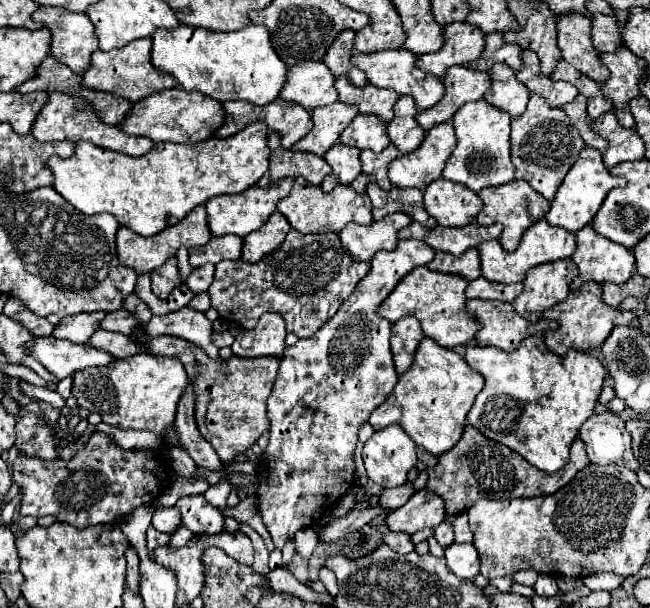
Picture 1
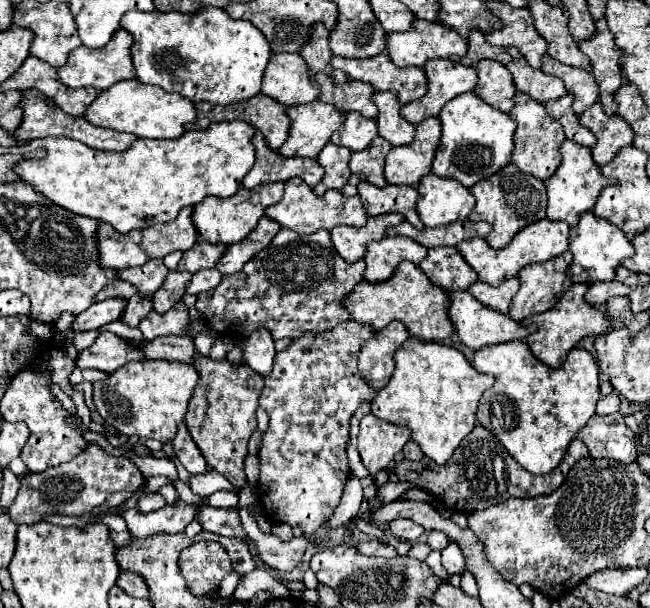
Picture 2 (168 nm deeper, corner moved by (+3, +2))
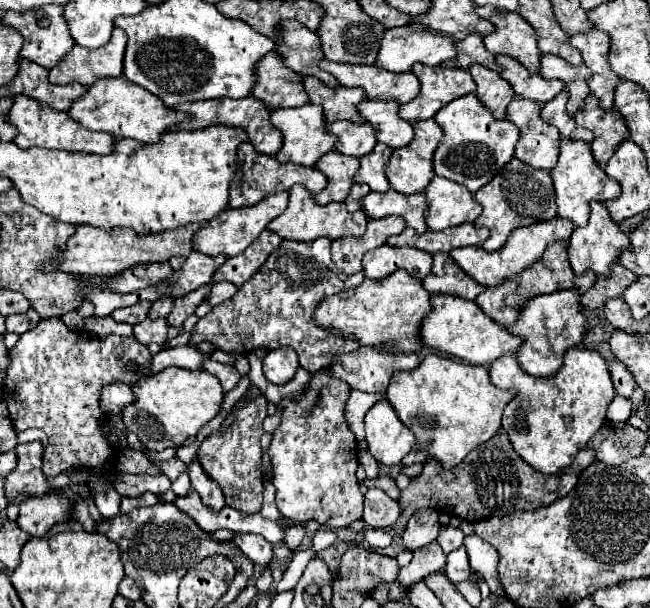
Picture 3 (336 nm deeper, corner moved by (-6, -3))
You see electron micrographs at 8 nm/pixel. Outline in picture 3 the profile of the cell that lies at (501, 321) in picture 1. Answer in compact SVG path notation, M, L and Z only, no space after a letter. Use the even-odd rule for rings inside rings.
M432 295L430 299L432 311L422 319L420 325L420 341L426 347L456 355L472 365L490 365L502 355L516 353L520 345L520 337L510 335L504 327L496 325L490 317L482 313L482 309L474 301L464 301L462 297L452 295Z

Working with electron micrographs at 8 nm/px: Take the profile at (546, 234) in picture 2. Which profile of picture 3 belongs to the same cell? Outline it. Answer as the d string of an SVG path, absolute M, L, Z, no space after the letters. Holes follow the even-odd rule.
M554 217L548 221L540 221L536 225L528 225L528 227L520 227L516 231L512 231L508 235L508 243L504 245L504 249L498 249L494 253L488 253L482 247L460 247L460 249L452 249L450 257L476 283L480 283L484 287L492 287L492 285L500 285L500 281L504 281L508 277L516 277L520 271L524 271L528 265L532 265L532 261L540 259L540 255L544 253L548 243L558 241L558 239L566 241L572 235L572 231L574 231L572 221Z

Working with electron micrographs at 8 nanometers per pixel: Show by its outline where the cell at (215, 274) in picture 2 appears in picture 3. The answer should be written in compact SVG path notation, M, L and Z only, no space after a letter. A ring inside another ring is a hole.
M216 283L216 285L212 285L212 291L206 301L214 307L214 305L220 305L220 303L232 299L236 295L236 291L238 291L238 287L232 283Z

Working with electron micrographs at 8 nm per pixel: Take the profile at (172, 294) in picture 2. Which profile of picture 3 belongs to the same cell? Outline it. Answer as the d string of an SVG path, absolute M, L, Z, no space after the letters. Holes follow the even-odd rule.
M202 285L200 289L192 291L192 293L184 295L184 297L176 297L176 305L174 305L172 313L168 315L168 325L180 329L184 325L184 321L190 315L194 315L196 307L208 297L208 293L210 293L210 285Z

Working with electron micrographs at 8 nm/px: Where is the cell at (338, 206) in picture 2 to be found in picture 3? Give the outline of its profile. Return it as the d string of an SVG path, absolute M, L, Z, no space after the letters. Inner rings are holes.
M292 185L292 189L288 191L290 201L286 211L276 217L270 225L268 231L280 235L282 239L292 239L292 241L314 241L318 237L328 237L330 241L338 239L338 237L346 237L346 235L354 235L360 237L366 231L366 223L368 217L364 211L356 211L356 213L348 213L344 203L328 203L324 207L316 205L312 201L312 193L308 193L302 185Z

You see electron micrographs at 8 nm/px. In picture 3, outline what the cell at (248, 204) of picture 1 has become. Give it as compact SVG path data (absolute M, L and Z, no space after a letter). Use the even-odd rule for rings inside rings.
M284 191L278 195L270 195L270 197L262 199L258 205L248 207L248 209L226 209L194 233L194 239L192 239L194 249L204 255L210 255L210 257L220 255L220 253L224 253L226 257L234 257L234 255L242 253L250 243L254 243L254 239L266 229L266 225L272 219L276 219L280 213L284 213L286 205L288 205L288 193Z

